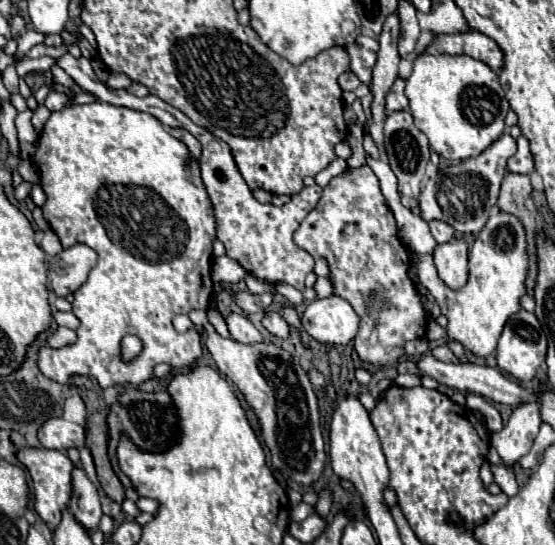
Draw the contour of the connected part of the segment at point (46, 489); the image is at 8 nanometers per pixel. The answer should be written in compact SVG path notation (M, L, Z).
M23 448L17 452L17 458L21 464L27 466L31 478L33 478L33 490L35 490L35 510L43 518L47 526L57 526L61 522L63 510L69 506L71 500L71 470L73 462L59 450L47 450L47 448Z

